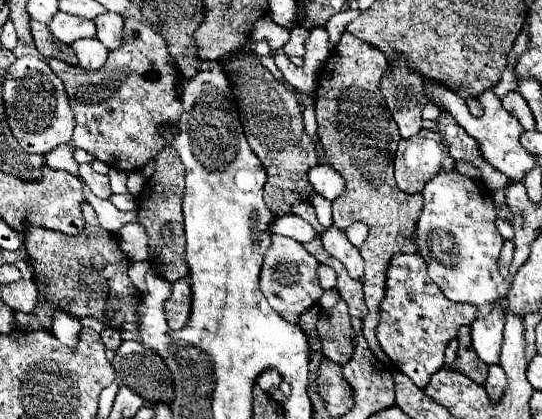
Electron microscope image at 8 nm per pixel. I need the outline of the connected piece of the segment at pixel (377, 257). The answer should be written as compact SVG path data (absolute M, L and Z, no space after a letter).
M345 33L329 55L315 95L315 113L319 125L319 139L325 149L325 163L331 165L345 179L345 193L333 201L333 223L339 229L361 221L369 227L369 237L359 247L365 261L365 303L369 315L363 319L363 335L373 355L387 367L391 361L379 347L375 329L379 323L379 303L385 295L385 271L395 253L415 253L411 231L421 215L421 195L407 195L397 189L393 177L393 155L401 141L397 123L393 121L383 95L379 93L379 79L387 75L385 55L369 43Z

